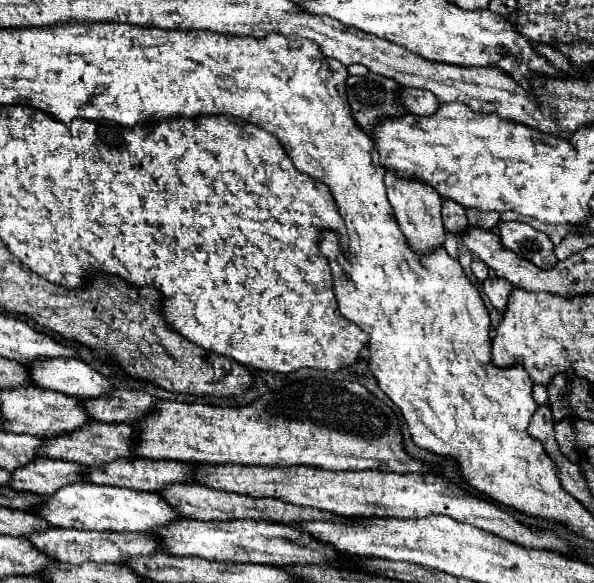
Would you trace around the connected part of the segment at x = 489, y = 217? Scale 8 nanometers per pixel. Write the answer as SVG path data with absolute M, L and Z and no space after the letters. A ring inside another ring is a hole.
M467 211L467 219L469 219L469 225L471 227L477 227L477 229L493 229L497 227L497 223L501 221L499 213L485 213L485 211Z

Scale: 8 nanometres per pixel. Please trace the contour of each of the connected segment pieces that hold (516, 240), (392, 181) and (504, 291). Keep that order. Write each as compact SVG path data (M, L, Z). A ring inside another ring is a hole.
M499 223L499 233L501 233L501 243L505 249L517 253L519 257L531 261L533 265L541 269L555 267L557 257L553 253L553 245L547 239L547 235L535 231L527 223Z
M389 171L385 175L385 187L387 187L387 197L389 203L395 211L395 219L399 223L399 229L403 231L407 245L419 253L431 253L435 247L443 247L445 243L445 229L441 221L441 199L427 187L425 183L403 183L403 179L395 179Z
M485 279L485 281L481 283L481 287L483 287L483 293L489 297L491 305L493 305L499 313L503 313L505 307L507 307L509 297L511 297L511 293L513 293L513 287L511 287L505 279Z

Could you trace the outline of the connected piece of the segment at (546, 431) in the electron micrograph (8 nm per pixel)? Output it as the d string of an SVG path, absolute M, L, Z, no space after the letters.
M541 405L541 407L535 411L535 415L533 415L527 431L529 431L531 437L535 437L535 439L539 439L539 441L543 443L543 447L545 447L545 451L547 451L549 457L557 459L557 457L561 457L561 451L559 451L559 445L557 445L557 441L555 441L553 423L555 423L555 421L553 421L551 409L549 409L547 405Z

